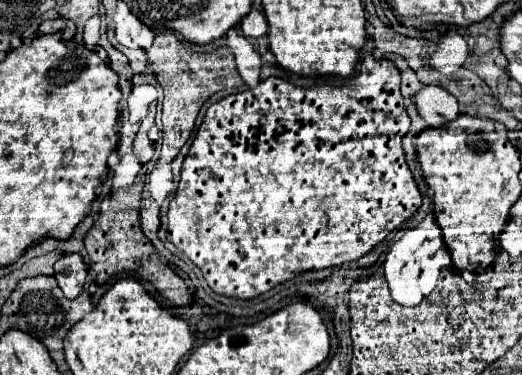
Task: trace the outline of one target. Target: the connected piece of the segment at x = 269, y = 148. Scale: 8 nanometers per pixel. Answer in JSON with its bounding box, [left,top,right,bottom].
[167,53,421,299]

